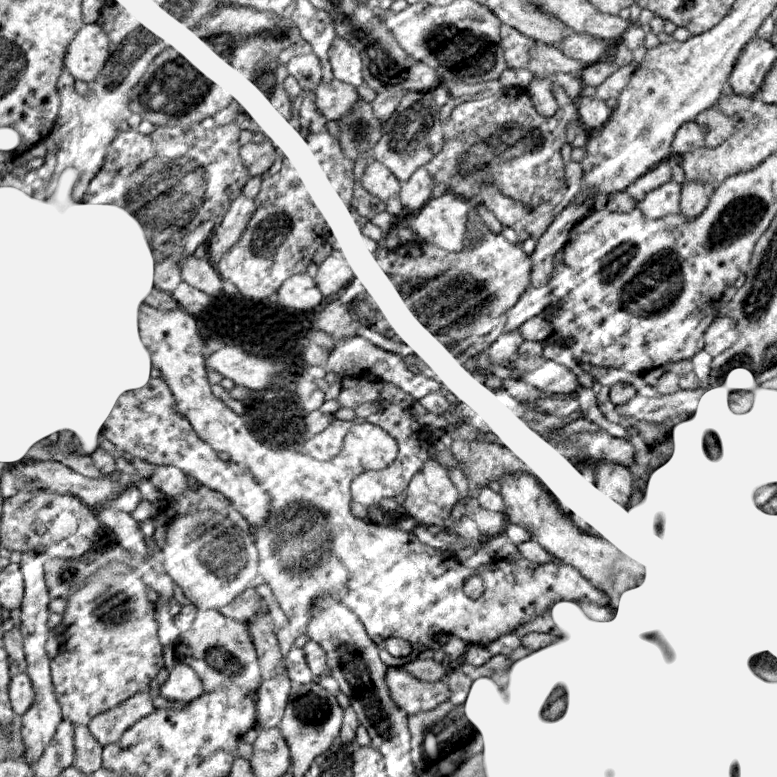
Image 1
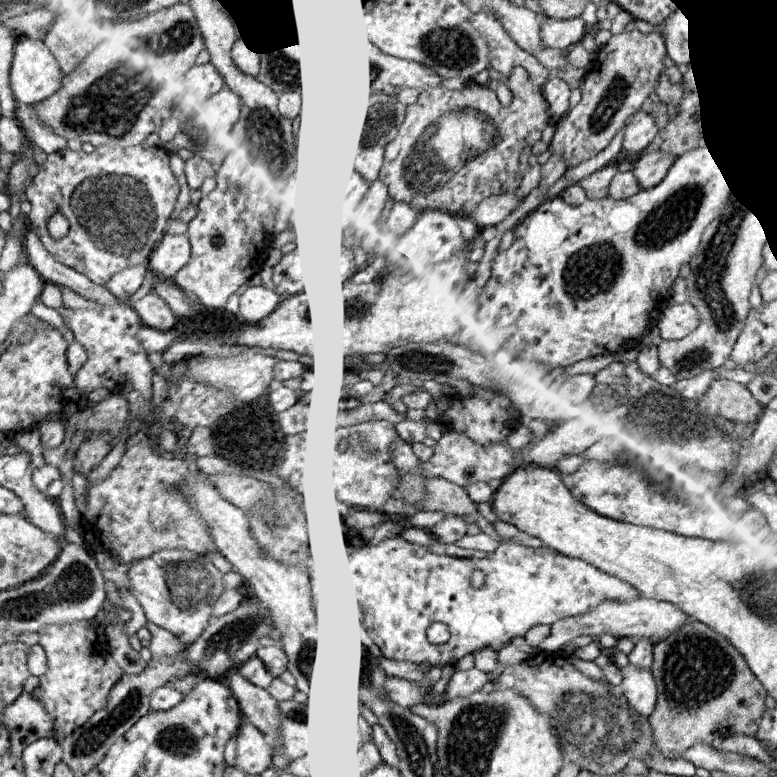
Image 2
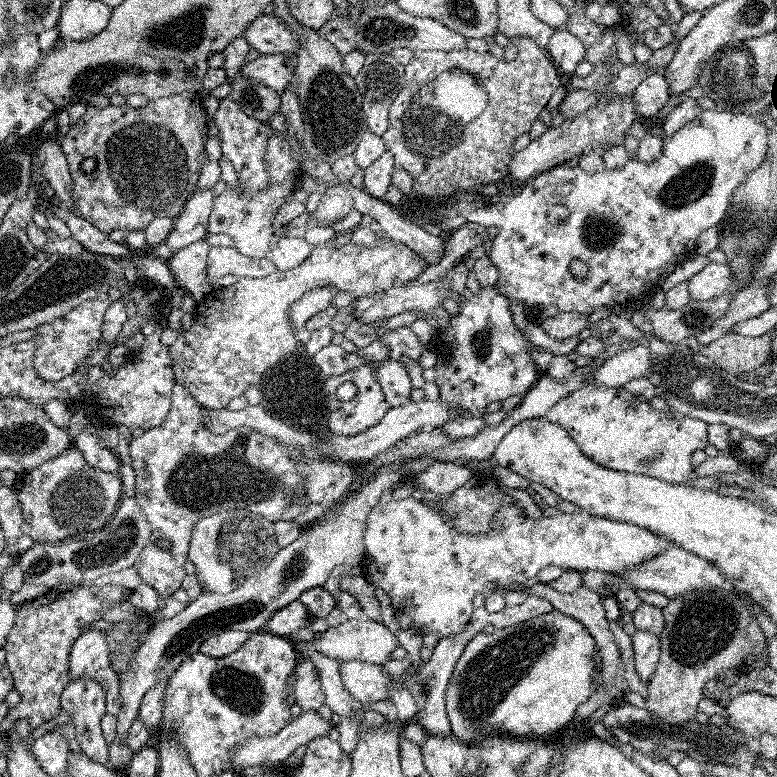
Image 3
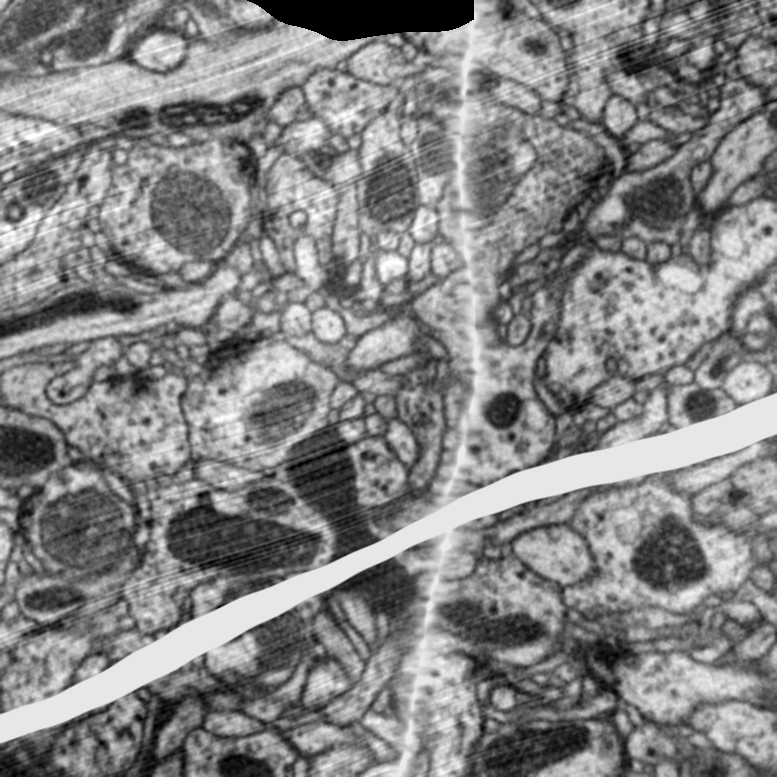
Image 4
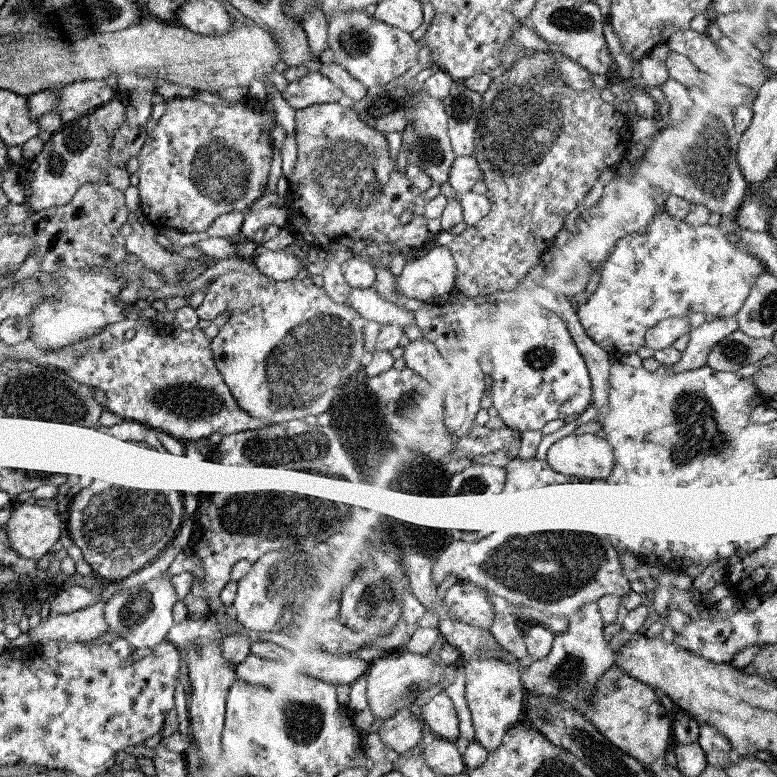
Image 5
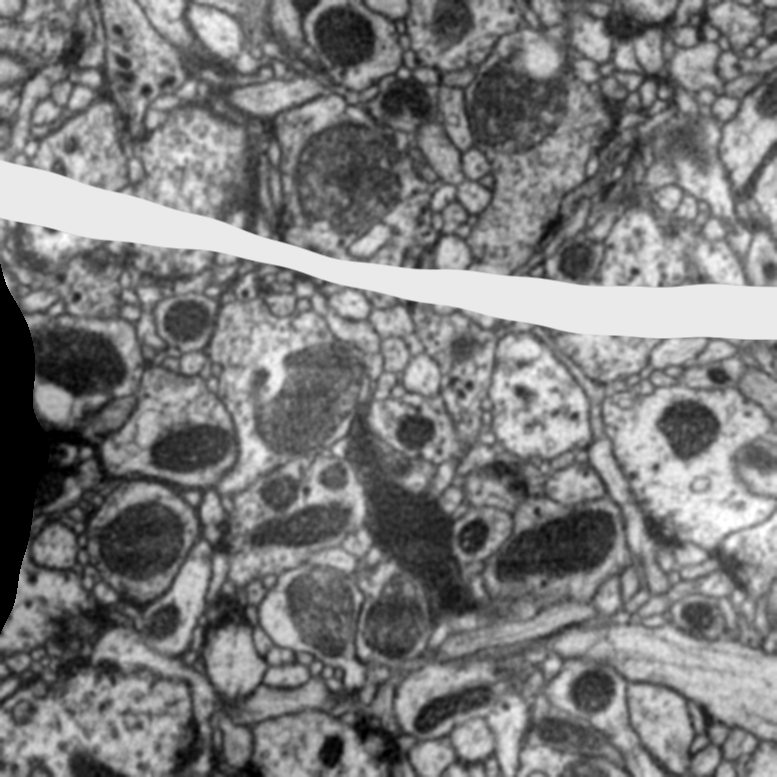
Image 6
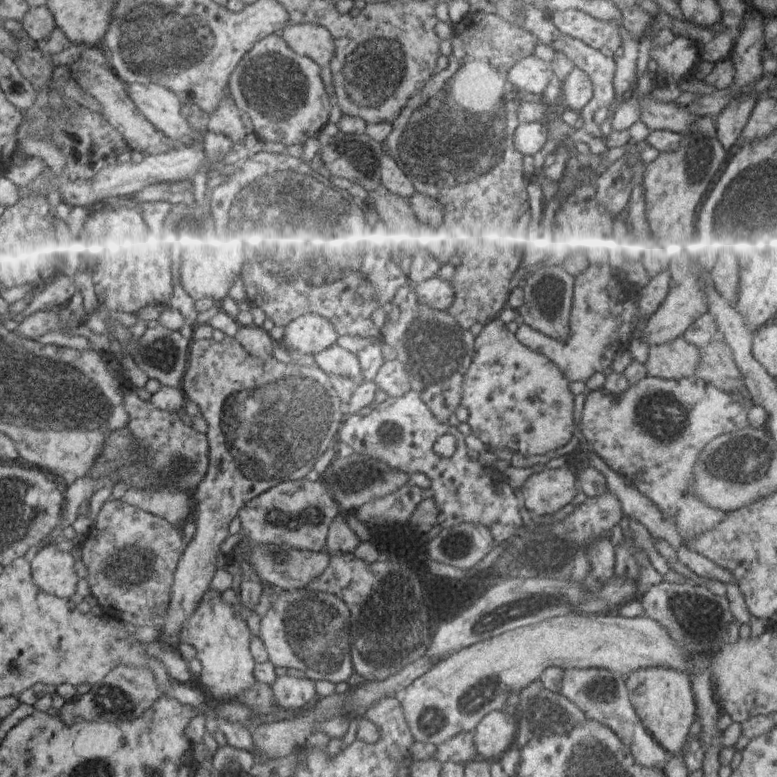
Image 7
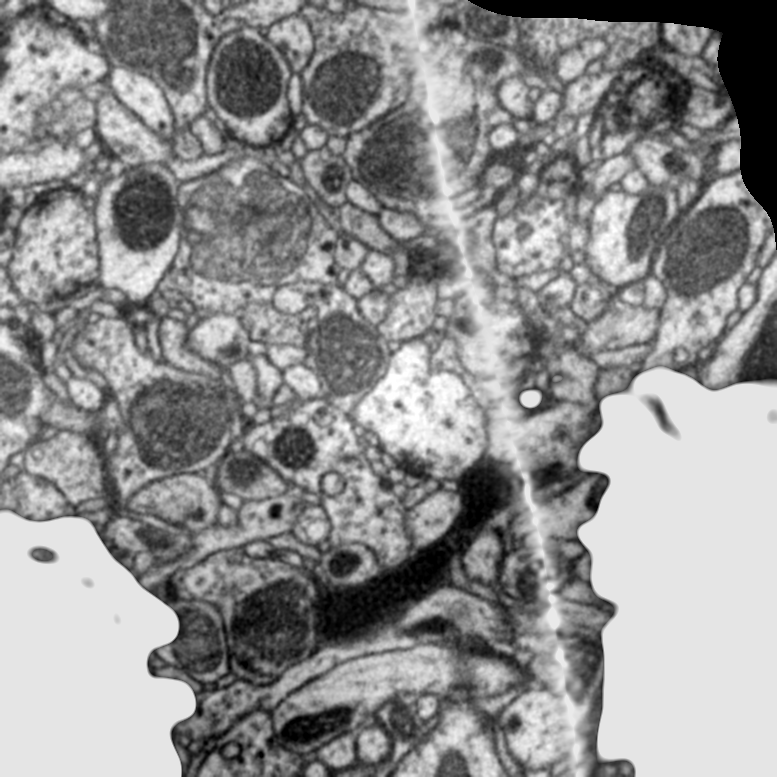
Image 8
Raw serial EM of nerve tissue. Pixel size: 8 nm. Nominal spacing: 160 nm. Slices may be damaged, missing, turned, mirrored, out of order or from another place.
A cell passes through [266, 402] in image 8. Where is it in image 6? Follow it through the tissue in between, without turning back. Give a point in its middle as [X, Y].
[360, 334]

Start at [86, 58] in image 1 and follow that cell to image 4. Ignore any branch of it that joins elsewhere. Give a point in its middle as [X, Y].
[163, 51]

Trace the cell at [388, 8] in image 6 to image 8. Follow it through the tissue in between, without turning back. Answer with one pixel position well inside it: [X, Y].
[294, 37]

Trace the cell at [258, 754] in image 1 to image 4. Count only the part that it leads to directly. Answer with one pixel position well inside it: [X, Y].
[336, 771]

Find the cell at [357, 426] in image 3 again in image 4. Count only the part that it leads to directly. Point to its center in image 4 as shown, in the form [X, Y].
[380, 480]

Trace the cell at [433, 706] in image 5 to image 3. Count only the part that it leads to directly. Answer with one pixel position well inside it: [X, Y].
[366, 682]

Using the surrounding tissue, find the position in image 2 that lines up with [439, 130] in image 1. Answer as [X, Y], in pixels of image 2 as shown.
[403, 131]

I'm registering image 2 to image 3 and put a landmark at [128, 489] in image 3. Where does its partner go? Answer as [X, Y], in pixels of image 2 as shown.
[73, 541]

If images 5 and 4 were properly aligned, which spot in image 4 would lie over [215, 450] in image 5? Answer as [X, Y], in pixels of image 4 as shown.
[177, 497]

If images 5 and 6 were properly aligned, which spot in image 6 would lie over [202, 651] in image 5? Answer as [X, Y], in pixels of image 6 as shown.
[222, 668]

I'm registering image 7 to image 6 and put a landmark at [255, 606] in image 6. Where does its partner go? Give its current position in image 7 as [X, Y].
[246, 628]

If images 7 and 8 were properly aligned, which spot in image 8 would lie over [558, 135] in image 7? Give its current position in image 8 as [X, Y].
[517, 156]

